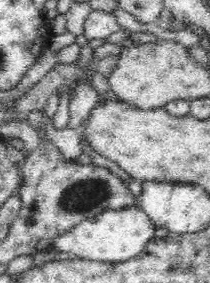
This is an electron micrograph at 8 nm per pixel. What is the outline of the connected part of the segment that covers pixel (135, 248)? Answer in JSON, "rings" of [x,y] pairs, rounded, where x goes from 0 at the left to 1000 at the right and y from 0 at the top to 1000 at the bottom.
{"rings":[[[648,724],[586,742],[510,742],[452,770],[395,777],[262,848],[252,873],[319,890],[343,912],[386,912],[471,929],[586,929],[643,915],[690,887],[738,841],[733,784]]]}

